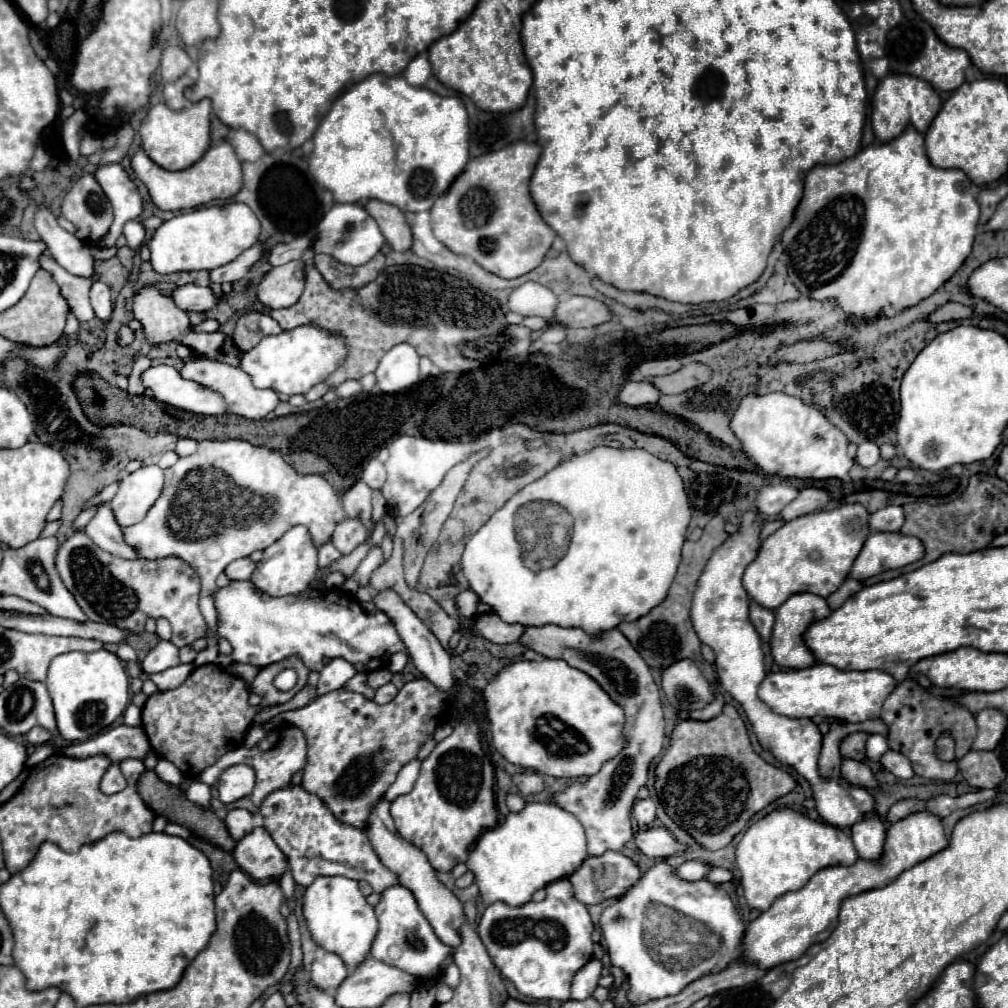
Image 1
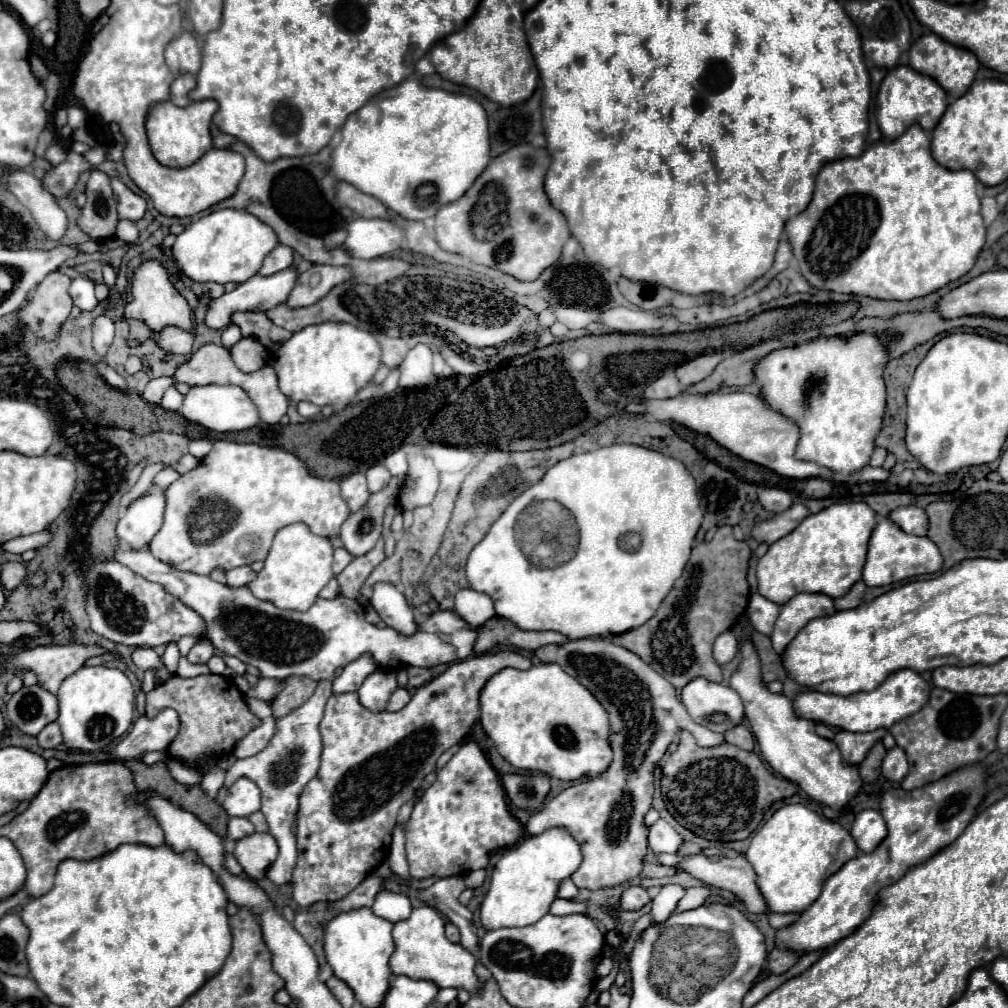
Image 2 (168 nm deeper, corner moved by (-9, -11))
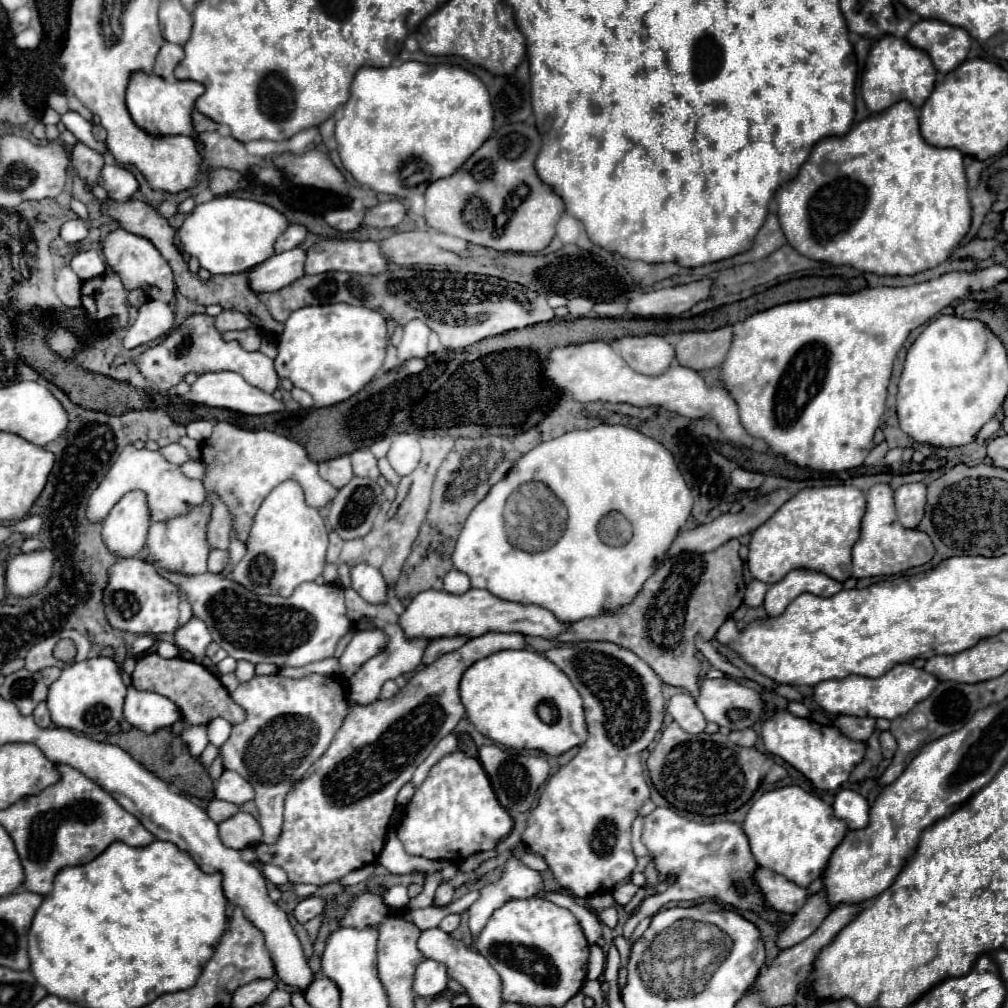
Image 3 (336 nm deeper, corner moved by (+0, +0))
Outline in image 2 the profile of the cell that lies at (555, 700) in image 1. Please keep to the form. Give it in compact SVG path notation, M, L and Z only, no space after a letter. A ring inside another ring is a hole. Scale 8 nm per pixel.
M533 664L529 670L503 668L493 674L479 694L481 726L497 752L515 768L537 770L559 780L577 780L581 776L597 776L611 764L611 746L607 744L609 720L605 708L591 696L583 684L561 670L559 664Z

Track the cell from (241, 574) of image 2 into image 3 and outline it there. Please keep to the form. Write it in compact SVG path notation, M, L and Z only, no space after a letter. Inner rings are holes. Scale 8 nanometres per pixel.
M210 551L210 557L208 557L208 571L210 573L220 573L222 569L226 569L230 563L230 555L228 551Z

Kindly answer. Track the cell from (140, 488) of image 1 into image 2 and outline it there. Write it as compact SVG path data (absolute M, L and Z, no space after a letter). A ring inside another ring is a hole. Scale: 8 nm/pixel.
M153 490L151 494L137 498L117 522L117 538L133 550L147 548L163 524L163 510L165 494L161 490Z

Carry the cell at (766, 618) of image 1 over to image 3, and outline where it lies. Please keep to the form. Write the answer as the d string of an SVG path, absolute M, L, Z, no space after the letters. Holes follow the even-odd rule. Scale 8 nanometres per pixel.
M750 581L746 587L746 595L744 595L744 605L748 607L760 607L764 603L764 595L766 595L768 585L762 581Z

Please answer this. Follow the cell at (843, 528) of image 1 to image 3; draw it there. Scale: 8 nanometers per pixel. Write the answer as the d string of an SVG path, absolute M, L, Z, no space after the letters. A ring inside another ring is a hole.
M850 485L798 491L778 509L778 513L774 513L774 517L752 533L748 545L748 567L752 577L766 585L774 585L794 569L810 569L844 583L852 575L850 551L860 535L864 509L864 493Z

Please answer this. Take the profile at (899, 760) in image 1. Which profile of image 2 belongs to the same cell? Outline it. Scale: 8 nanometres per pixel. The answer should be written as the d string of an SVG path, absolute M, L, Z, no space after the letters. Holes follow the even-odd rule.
M895 746L887 752L885 760L883 760L883 776L887 780L893 780L893 782L901 782L903 776L907 774L909 770L909 764L907 764L907 758L905 758L905 752Z

